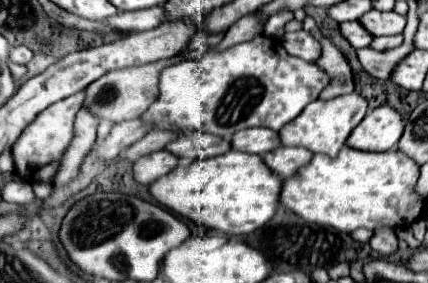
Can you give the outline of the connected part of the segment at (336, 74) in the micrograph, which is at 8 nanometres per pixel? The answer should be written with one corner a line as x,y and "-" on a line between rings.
322,39
322,57
316,61
316,65
324,73
330,75
330,83
322,89
320,99
332,99
332,97
354,91
350,65
344,59
344,55
340,53
340,49
336,45
332,45
328,39

